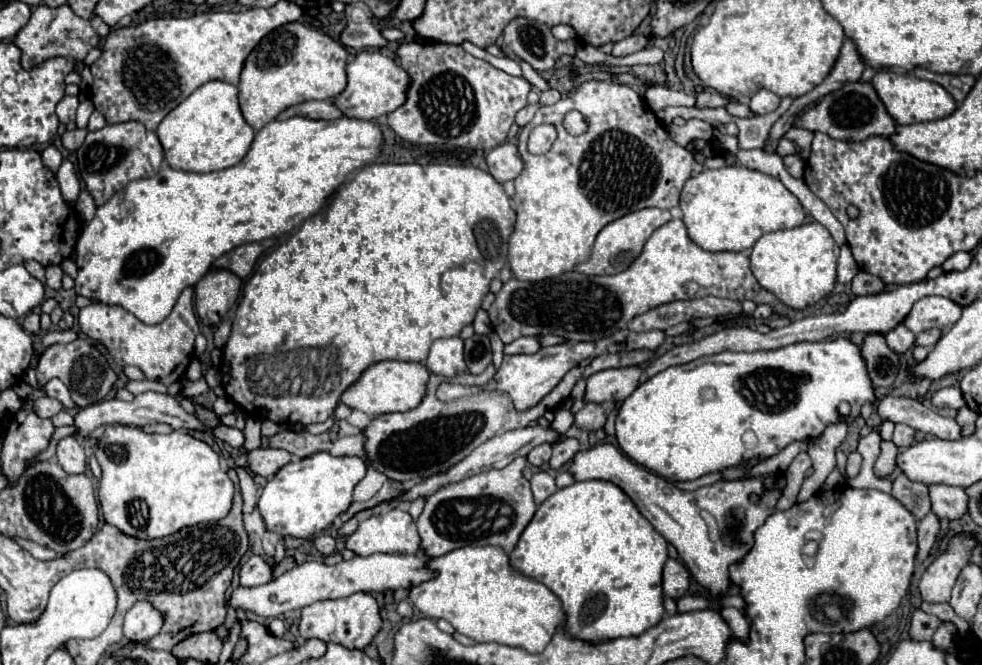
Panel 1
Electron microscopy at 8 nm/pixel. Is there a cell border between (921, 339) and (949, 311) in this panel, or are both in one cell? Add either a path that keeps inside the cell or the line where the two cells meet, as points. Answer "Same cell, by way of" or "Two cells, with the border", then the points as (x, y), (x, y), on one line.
Two cells, with the border (915, 335), (920, 334), (920, 332), (925, 332), (926, 330), (931, 330), (934, 328), (937, 328), (942, 332)

